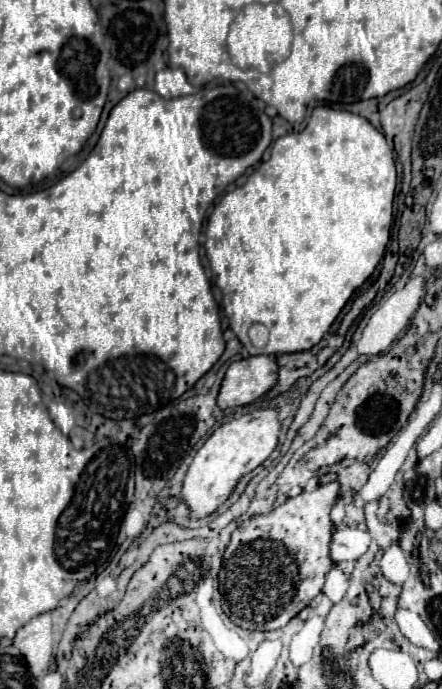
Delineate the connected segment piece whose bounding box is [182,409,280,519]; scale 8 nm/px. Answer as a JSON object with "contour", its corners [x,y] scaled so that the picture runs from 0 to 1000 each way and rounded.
{"contour":[[[584,594],[498,617],[439,660],[412,704],[412,727],[430,739],[430,750],[462,753],[507,733],[507,727],[516,727],[529,716],[538,695],[593,675],[597,666],[624,652],[629,631],[633,611],[624,594]]]}

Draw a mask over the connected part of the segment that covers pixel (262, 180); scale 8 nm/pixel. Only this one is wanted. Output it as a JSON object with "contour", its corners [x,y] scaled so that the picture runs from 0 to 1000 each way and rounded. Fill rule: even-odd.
{"contour":[[[724,152],[706,161],[701,176],[697,176],[688,190],[643,196],[643,199],[624,202],[611,231],[597,234],[593,242],[579,245],[561,257],[557,269],[511,280],[493,292],[493,298],[480,306],[480,312],[468,318],[464,367],[471,379],[475,379],[480,396],[484,396],[484,408],[502,422],[502,443],[507,443],[507,454],[516,460],[520,478],[534,483],[534,489],[543,492],[543,498],[557,504],[557,509],[566,515],[679,512],[679,509],[697,509],[706,501],[719,501],[729,495],[729,489],[742,483],[742,478],[751,475],[751,469],[760,466],[769,451],[778,448],[778,443],[792,437],[796,425],[833,408],[833,402],[846,396],[846,390],[855,388],[860,376],[869,373],[873,356],[882,351],[882,335],[891,319],[889,292],[896,263],[891,219],[876,203],[869,202],[869,196],[855,187],[846,187],[814,167],[801,167],[801,164],[753,157],[747,152]],[[575,469],[593,469],[593,472],[611,469],[611,498],[597,507],[575,507],[566,501],[566,495],[561,495],[561,478]]]}

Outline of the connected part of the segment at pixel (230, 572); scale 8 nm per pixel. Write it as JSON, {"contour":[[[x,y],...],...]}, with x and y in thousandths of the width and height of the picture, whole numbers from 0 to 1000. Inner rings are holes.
{"contour":[[[760,698],[733,701],[701,716],[688,713],[643,727],[606,747],[575,747],[538,762],[507,800],[507,814],[493,835],[502,884],[520,896],[520,901],[529,901],[552,913],[584,913],[584,916],[633,913],[729,858],[733,835],[756,823],[747,811],[747,788],[756,768],[747,742],[765,727],[765,716],[769,716],[769,701]]]}

